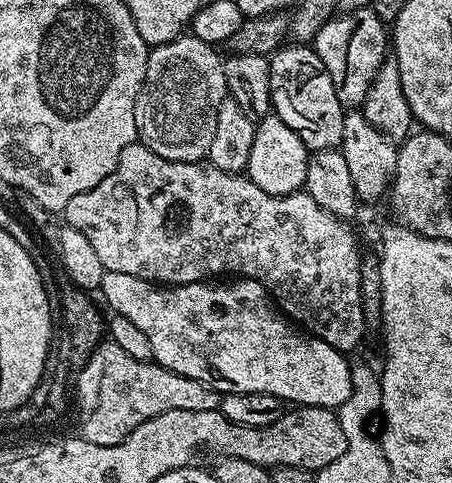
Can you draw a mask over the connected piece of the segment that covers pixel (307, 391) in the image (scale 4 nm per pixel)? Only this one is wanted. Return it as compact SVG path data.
M106 273L102 280L100 297L103 302L114 308L113 312L119 317L129 319L148 335L148 343L152 343L154 352L154 361L163 365L166 369L176 371L180 375L188 375L188 379L200 379L204 384L211 385L213 389L218 390L219 394L223 393L271 393L276 395L284 403L289 403L294 407L320 407L331 411L341 410L348 395L352 395L352 371L350 370L351 362L347 354L342 353L336 347L324 343L319 337L312 337L305 331L299 331L283 314L279 306L275 304L269 293L259 281L249 279L230 279L227 285L218 285L222 283L207 283L206 281L197 281L191 285L171 285L169 287L157 284L153 281L145 281L136 275L120 275L119 273Z

